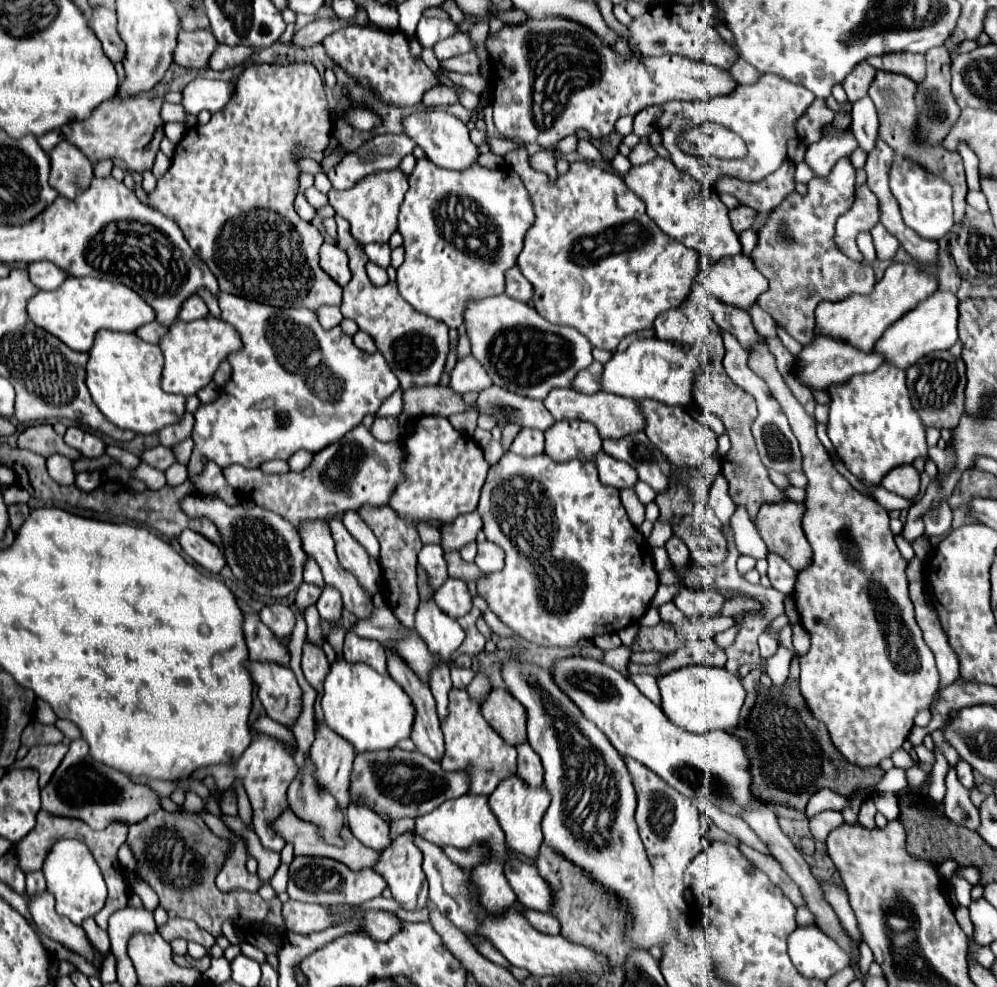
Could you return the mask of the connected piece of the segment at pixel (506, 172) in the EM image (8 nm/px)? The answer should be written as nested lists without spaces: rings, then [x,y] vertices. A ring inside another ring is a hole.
[[[427,157],[417,159],[409,175],[409,191],[399,213],[399,233],[403,235],[405,261],[397,269],[397,289],[409,305],[419,313],[443,321],[451,329],[463,325],[461,313],[469,297],[493,297],[505,291],[505,273],[517,265],[517,255],[523,249],[525,233],[535,223],[531,197],[517,173],[511,169],[485,169],[471,165],[463,171],[441,169]]]

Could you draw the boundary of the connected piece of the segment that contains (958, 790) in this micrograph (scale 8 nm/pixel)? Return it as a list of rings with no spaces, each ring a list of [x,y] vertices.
[[[953,767],[949,769],[949,775],[947,775],[947,795],[943,799],[943,807],[945,807],[945,815],[949,819],[975,831],[975,827],[979,823],[979,811],[971,803],[969,791],[959,783]]]

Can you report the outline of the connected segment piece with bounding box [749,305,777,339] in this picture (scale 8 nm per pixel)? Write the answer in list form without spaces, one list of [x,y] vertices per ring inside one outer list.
[[[753,305],[753,309],[749,309],[751,313],[751,319],[753,319],[753,325],[755,329],[765,335],[765,339],[773,339],[777,337],[777,323],[769,317],[769,313],[765,313],[763,309],[759,309],[757,305]]]

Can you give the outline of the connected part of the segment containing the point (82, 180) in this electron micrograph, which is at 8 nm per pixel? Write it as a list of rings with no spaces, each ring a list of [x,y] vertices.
[[[61,141],[49,153],[49,159],[51,159],[49,185],[67,199],[75,199],[91,185],[93,165],[75,145]]]

